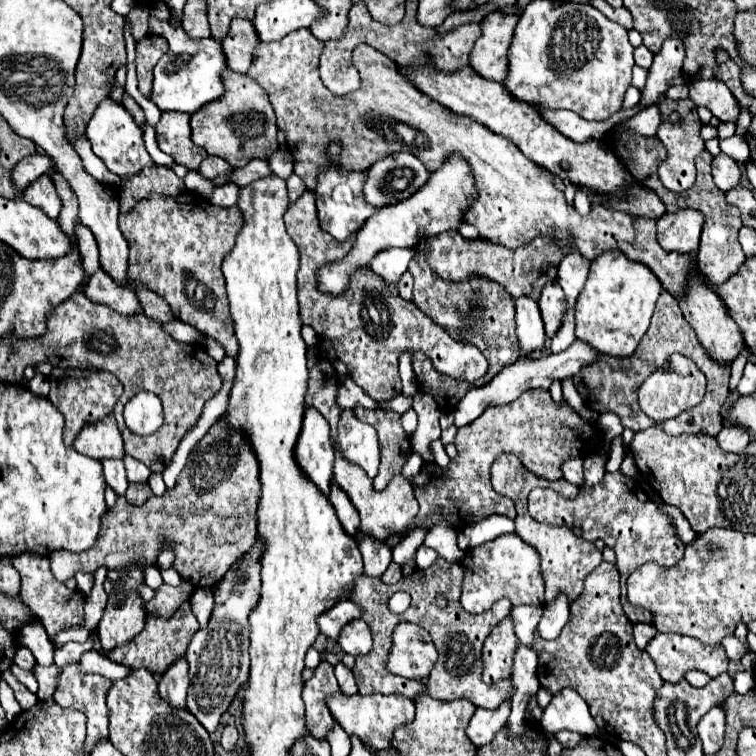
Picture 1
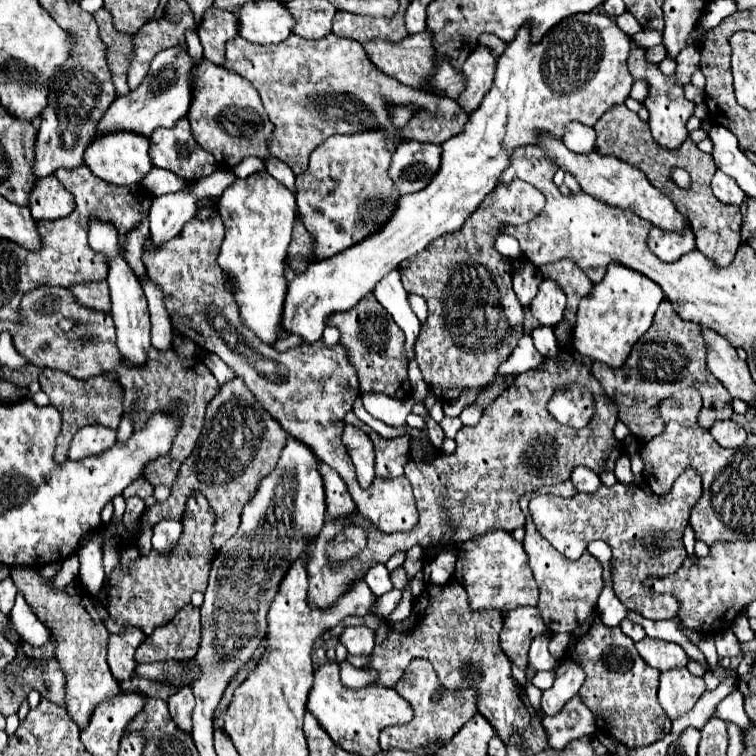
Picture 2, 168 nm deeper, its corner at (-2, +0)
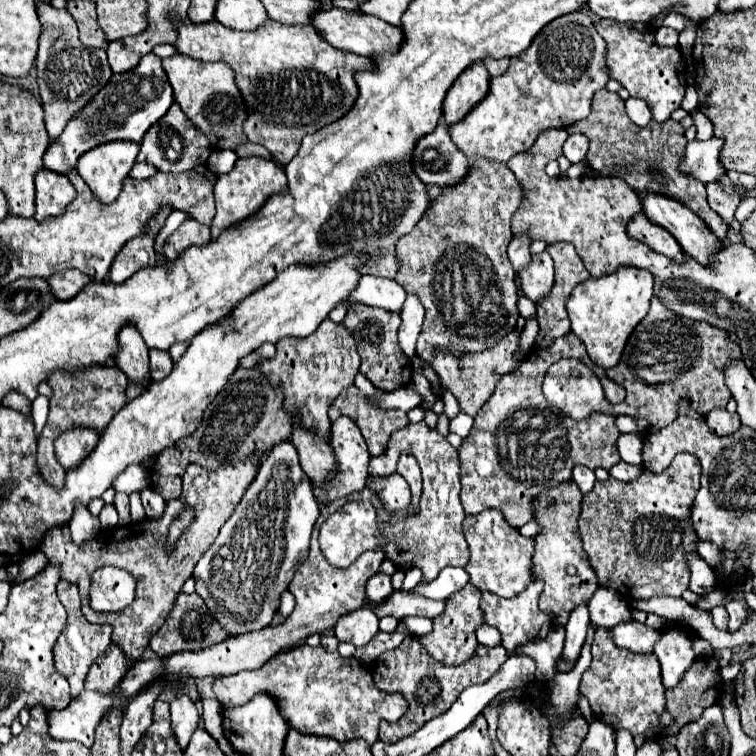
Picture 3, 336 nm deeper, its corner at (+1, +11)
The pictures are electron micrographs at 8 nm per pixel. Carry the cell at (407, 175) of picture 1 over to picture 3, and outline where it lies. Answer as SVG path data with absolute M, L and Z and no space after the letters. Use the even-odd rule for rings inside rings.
M439 122L425 140L417 142L417 150L413 152L413 170L427 186L457 184L465 176L467 158L453 144L443 122Z

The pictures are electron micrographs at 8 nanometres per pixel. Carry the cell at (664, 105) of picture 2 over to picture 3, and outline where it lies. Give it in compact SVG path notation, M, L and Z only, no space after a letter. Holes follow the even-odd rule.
M591 18L595 30L607 44L607 70L613 80L627 88L629 96L643 98L651 108L655 122L669 120L671 112L679 108L685 96L685 64L679 48L661 48L655 42L655 28L651 24L617 24L613 20Z

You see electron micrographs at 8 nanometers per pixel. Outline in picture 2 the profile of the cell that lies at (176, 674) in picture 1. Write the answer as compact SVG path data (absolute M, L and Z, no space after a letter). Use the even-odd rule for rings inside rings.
M182 685L176 687L174 695L170 695L168 699L168 707L170 707L170 715L176 721L176 725L184 731L192 731L192 707L194 707L194 695L192 689Z

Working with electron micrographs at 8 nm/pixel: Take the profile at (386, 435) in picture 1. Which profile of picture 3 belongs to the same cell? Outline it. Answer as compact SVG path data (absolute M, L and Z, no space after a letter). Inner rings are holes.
M355 386L341 392L341 396L337 396L337 400L331 404L329 420L335 422L339 416L349 416L359 426L371 456L379 456L385 450L391 432L405 428L409 424L405 412L377 408Z

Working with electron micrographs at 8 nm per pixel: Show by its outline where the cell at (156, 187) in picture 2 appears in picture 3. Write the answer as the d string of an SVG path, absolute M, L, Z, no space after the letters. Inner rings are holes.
M135 164L135 168L129 172L131 178L135 180L145 180L145 178L151 178L157 170L153 166L147 166L147 164Z

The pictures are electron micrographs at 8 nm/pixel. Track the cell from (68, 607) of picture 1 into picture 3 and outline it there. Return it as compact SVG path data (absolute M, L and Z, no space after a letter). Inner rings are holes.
M59 580L57 584L57 596L61 600L61 604L65 606L67 610L67 624L63 628L63 632L59 634L55 646L53 646L53 660L55 660L55 668L57 672L61 672L69 684L71 684L71 692L73 692L73 698L83 690L83 682L85 682L85 676L93 664L93 660L97 656L101 656L105 652L105 648L111 644L111 632L113 628L109 624L89 624L83 614L81 614L81 600L79 600L79 592L77 592L77 586L71 584L71 582L65 582L65 580Z

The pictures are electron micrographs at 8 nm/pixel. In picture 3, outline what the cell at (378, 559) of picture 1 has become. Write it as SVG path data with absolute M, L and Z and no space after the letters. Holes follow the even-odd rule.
M379 572L369 580L369 584L367 584L367 600L373 602L375 606L385 602L391 594L393 594L393 586L391 586L391 578L389 576Z

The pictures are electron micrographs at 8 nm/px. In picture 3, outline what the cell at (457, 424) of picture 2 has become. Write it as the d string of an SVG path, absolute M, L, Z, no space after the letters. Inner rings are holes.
M459 414L455 420L451 420L451 432L459 434L461 438L467 438L467 434L471 432L471 426L473 426L473 418L467 416L467 414Z

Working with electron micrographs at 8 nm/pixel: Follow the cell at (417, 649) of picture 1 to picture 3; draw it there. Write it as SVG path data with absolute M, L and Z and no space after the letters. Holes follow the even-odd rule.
M409 636L409 640L403 640L401 648L381 654L375 660L375 664L371 666L377 688L383 692L399 692L409 704L407 712L397 722L393 722L393 724L381 722L379 740L393 744L401 738L411 736L413 732L419 730L419 724L427 722L427 718L445 714L467 686L487 682L501 668L501 664L505 660L507 660L507 650L503 646L493 646L493 648L477 646L475 654L467 662L463 662L459 666L445 666L427 654L425 646L419 642L417 636Z

